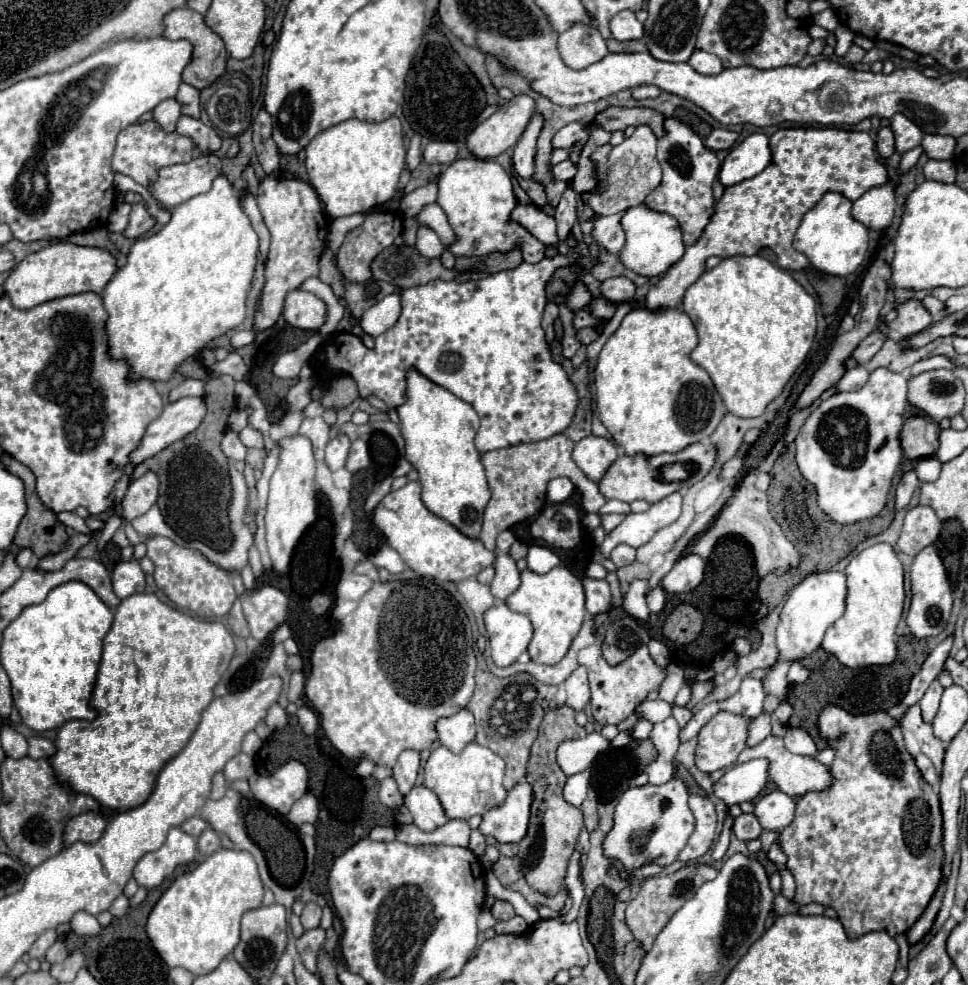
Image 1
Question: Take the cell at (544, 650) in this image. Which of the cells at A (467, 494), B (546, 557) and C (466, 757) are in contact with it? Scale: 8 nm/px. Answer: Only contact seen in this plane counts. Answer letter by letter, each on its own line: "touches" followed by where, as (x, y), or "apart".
A: apart
B: touches (542, 573)
C: apart

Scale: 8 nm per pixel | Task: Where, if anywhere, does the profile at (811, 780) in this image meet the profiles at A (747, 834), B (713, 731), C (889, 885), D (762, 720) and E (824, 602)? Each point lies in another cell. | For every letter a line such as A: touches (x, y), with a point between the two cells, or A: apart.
A: apart
B: touches (739, 753)
C: touches (824, 788)
D: touches (759, 741)
E: apart

